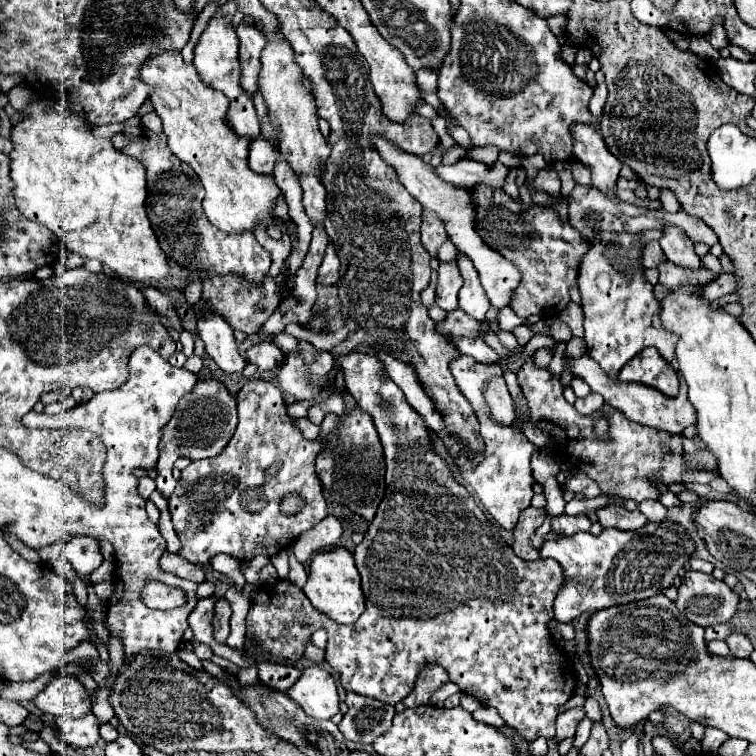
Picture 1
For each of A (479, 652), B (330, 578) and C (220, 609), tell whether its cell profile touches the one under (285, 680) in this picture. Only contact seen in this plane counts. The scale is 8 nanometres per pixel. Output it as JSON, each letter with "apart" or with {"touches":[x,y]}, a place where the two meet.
{"A":{"touches":[273,660]},"B":"apart","C":"apart"}

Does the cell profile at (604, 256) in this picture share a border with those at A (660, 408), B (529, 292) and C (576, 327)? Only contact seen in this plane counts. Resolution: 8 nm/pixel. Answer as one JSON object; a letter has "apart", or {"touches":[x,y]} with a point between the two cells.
{"A":{"touches":[600,367]},"B":{"touches":[581,261]},"C":{"touches":[583,321]}}

